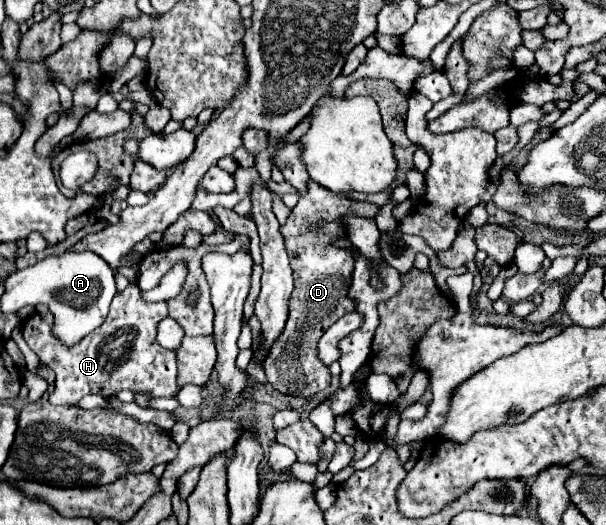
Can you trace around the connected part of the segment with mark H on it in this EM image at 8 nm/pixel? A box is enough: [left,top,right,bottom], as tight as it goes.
[22,284,180,406]

